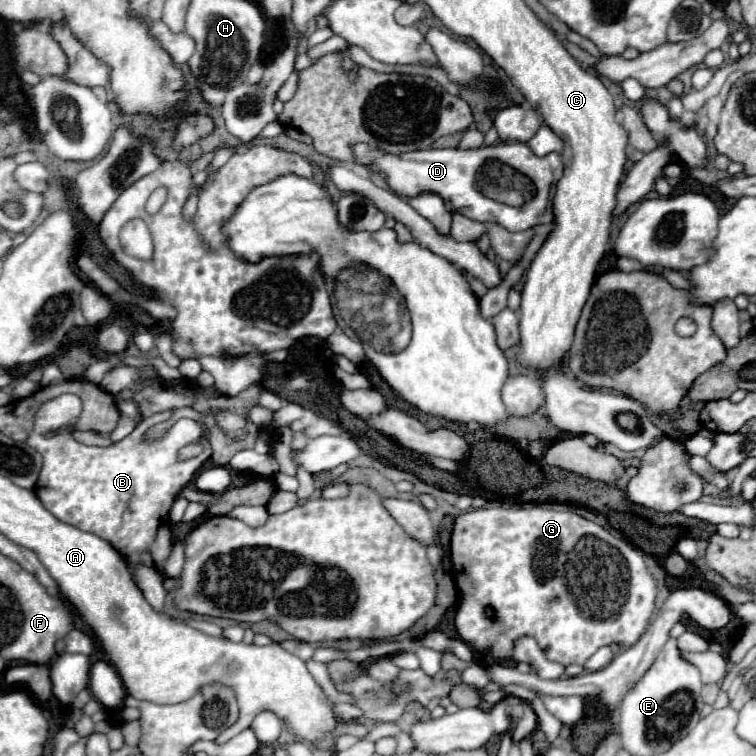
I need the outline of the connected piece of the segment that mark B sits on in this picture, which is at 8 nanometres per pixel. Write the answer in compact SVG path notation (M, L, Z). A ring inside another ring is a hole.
M63 394L39 410L33 434L27 438L29 446L43 456L43 468L33 488L37 498L59 520L107 540L131 568L153 568L165 580L167 576L163 572L163 564L173 548L169 510L181 488L193 480L195 472L207 458L179 458L181 444L189 444L189 440L179 434L179 422L175 422L161 440L145 440L149 428L169 420L169 410L145 418L129 436L109 448L85 446L79 444L69 432L58 432L64 425L73 426L80 413L81 400L75 394ZM54 431L55 436L47 436L46 433Z

